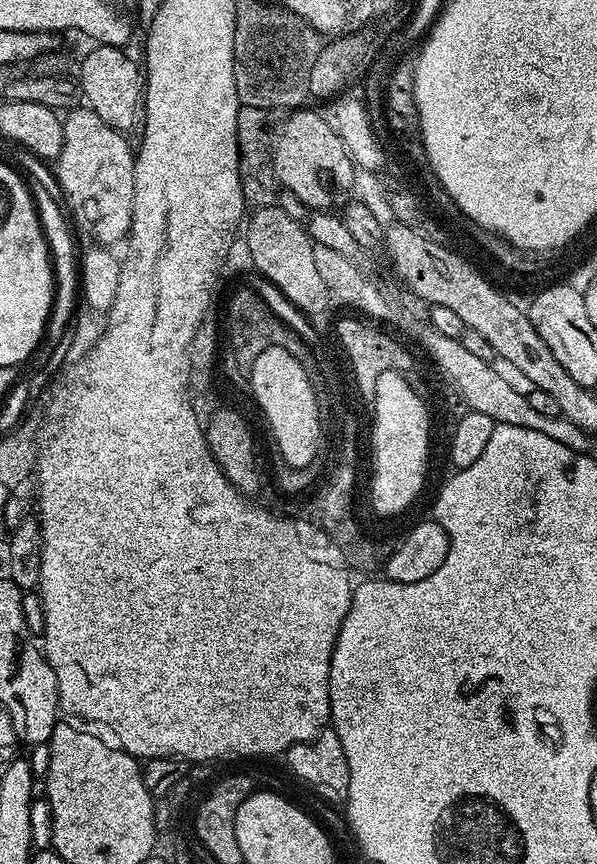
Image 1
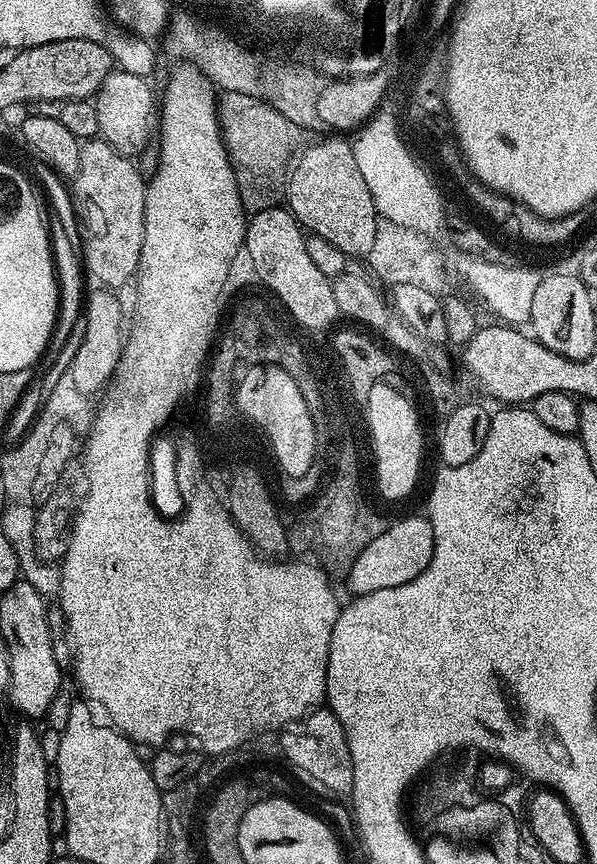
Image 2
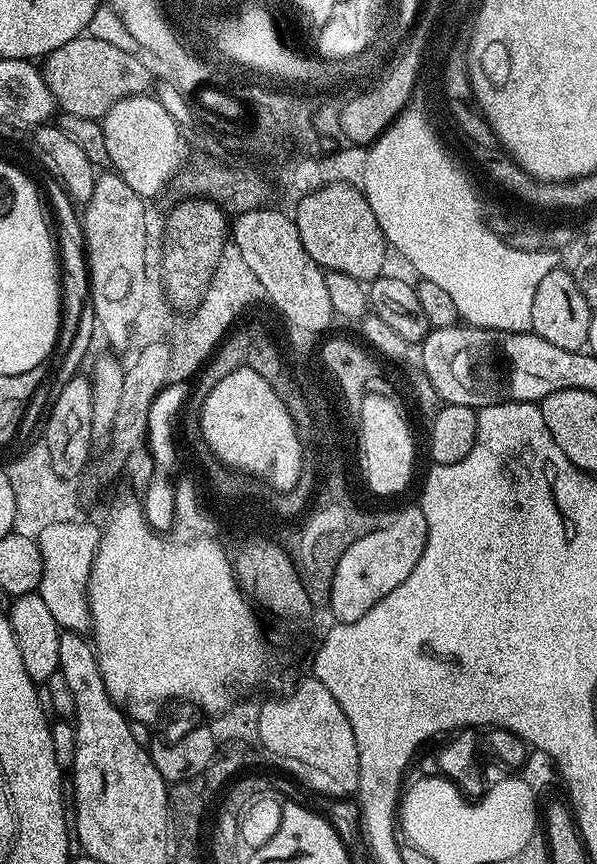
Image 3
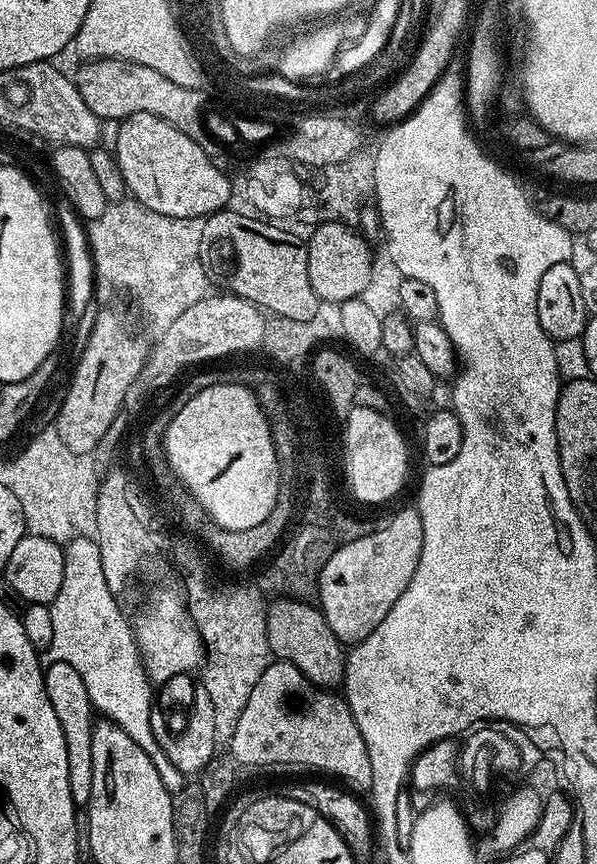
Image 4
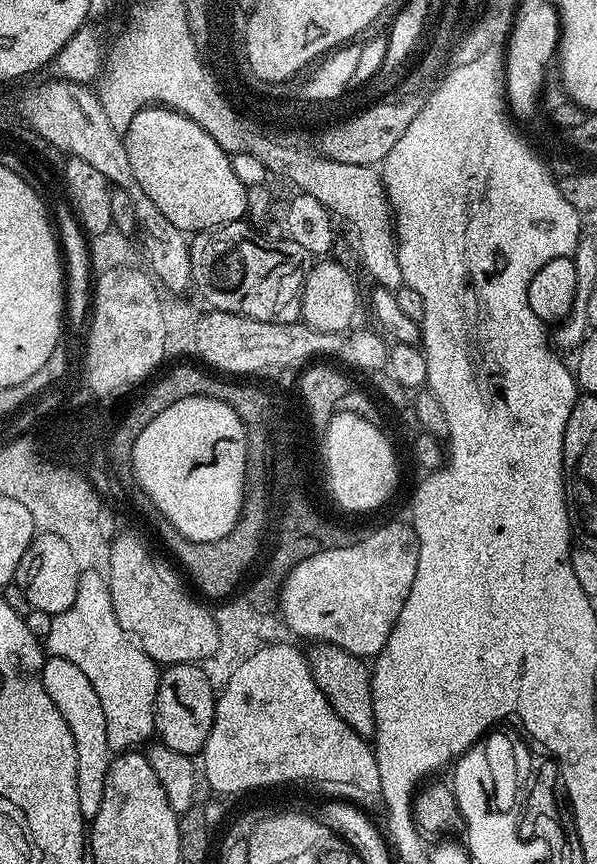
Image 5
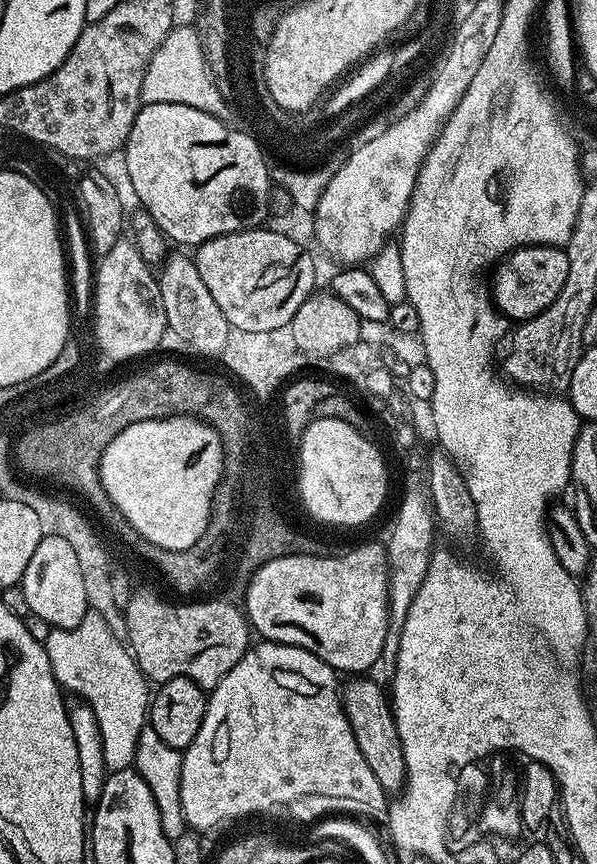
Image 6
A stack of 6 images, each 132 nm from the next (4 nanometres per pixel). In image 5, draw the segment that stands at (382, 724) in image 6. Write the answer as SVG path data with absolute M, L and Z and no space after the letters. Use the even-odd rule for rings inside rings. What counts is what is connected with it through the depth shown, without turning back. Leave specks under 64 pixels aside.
M316 642L309 648L312 649L307 649L306 659L310 666L310 674L318 690L322 690L326 702L330 702L334 714L338 714L338 718L342 718L342 722L346 722L346 726L350 726L350 730L354 730L359 736L375 737L374 698L369 665L361 657L350 654L333 644Z

